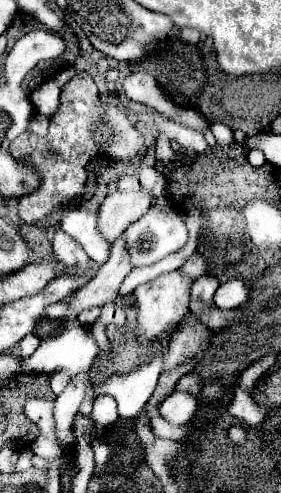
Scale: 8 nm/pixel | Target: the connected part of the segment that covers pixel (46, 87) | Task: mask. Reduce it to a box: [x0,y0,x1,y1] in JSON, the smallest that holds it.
[30,82,61,116]

